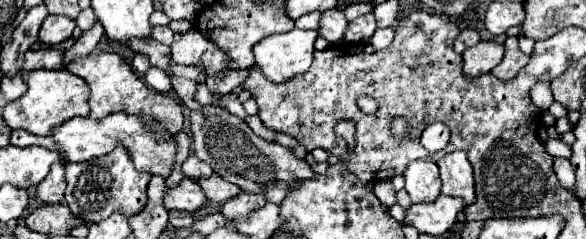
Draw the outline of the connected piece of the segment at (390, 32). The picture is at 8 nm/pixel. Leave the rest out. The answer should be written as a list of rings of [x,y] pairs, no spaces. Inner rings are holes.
[[[376,28],[374,36],[370,38],[370,44],[374,48],[386,48],[392,44],[392,38],[394,38],[394,28]]]

